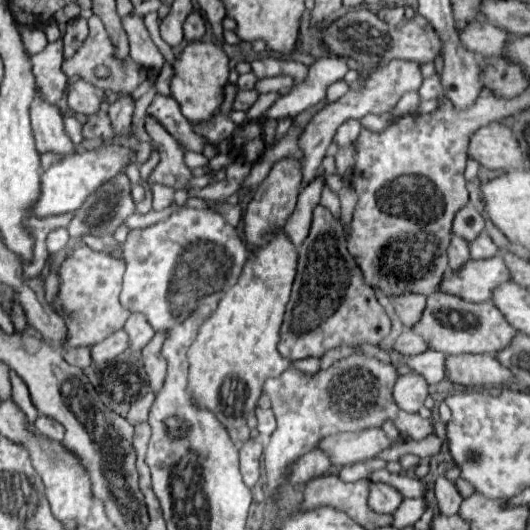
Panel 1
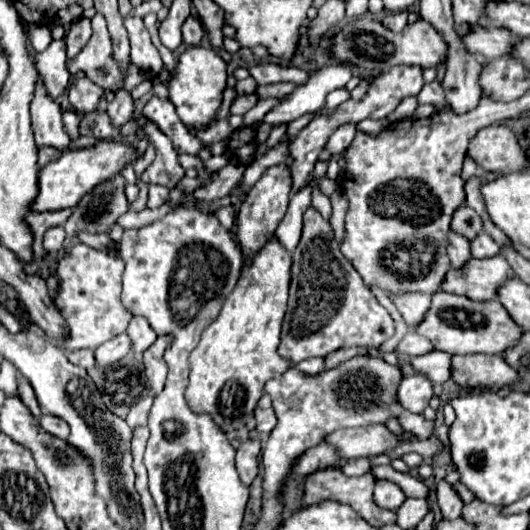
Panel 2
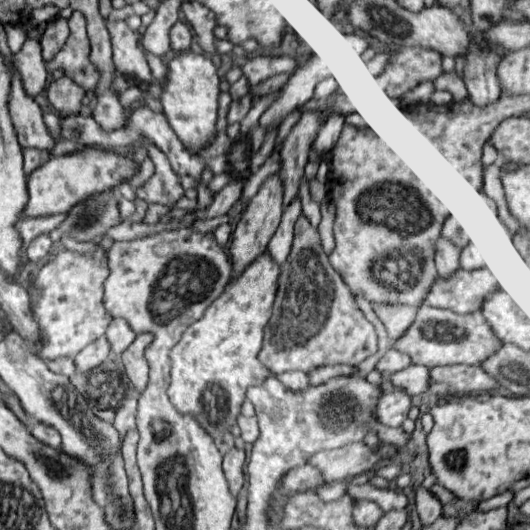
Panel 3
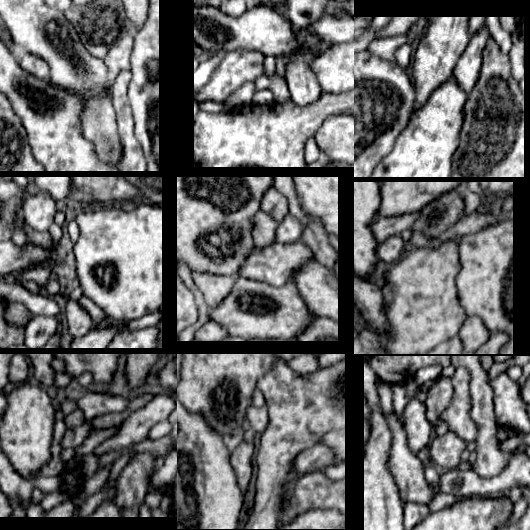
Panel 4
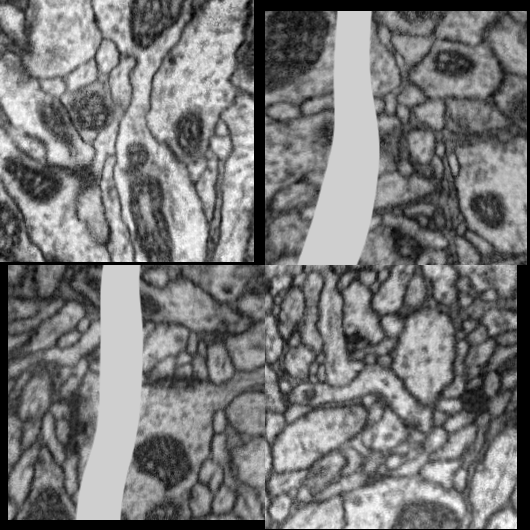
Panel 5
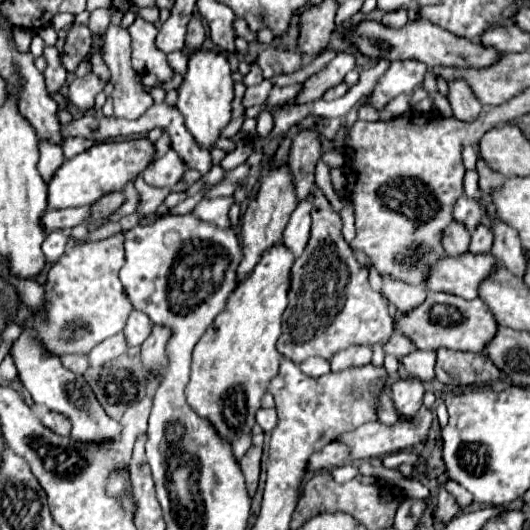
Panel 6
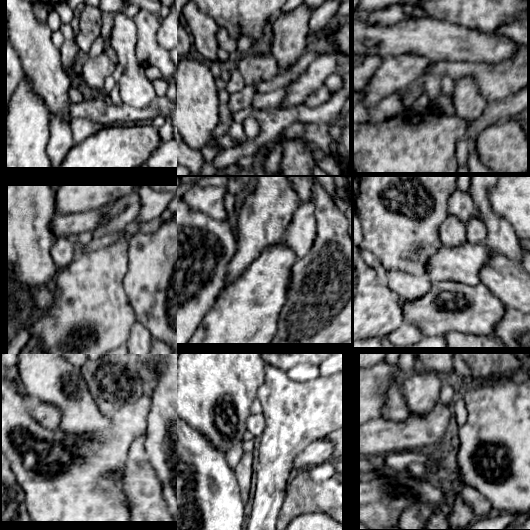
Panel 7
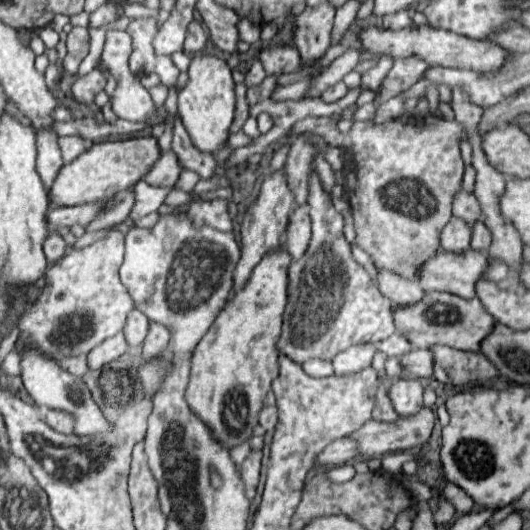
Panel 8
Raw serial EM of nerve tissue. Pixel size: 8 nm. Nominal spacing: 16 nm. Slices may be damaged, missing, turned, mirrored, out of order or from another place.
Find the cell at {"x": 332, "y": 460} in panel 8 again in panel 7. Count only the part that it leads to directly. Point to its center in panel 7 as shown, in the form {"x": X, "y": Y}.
{"x": 318, "y": 453}

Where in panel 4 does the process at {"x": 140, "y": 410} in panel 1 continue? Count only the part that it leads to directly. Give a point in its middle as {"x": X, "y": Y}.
{"x": 120, "y": 51}

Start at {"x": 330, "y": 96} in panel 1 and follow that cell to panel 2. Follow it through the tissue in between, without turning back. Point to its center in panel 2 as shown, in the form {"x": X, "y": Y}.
{"x": 338, "y": 97}

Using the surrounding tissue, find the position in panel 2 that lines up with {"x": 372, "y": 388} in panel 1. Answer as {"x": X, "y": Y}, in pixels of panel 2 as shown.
{"x": 377, "y": 387}

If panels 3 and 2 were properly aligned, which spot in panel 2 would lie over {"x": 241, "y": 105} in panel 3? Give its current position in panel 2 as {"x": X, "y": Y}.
{"x": 247, "y": 100}

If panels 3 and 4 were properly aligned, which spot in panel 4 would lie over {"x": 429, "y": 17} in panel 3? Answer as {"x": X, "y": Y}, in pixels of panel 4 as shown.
{"x": 249, "y": 18}

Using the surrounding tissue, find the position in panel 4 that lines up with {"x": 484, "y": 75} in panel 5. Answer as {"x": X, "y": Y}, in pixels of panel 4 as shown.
{"x": 287, "y": 316}

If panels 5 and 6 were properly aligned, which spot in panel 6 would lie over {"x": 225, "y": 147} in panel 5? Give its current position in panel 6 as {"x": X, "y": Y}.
{"x": 270, "y": 420}

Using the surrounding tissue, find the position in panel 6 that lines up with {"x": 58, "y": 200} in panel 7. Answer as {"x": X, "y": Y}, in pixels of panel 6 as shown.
{"x": 51, "y": 195}

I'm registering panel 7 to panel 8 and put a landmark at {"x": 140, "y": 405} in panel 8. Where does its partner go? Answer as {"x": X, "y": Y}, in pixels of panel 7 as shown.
{"x": 138, "y": 403}

